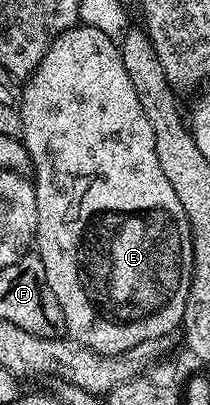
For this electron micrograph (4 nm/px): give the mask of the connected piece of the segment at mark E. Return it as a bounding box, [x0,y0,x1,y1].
[20,23,194,357]

